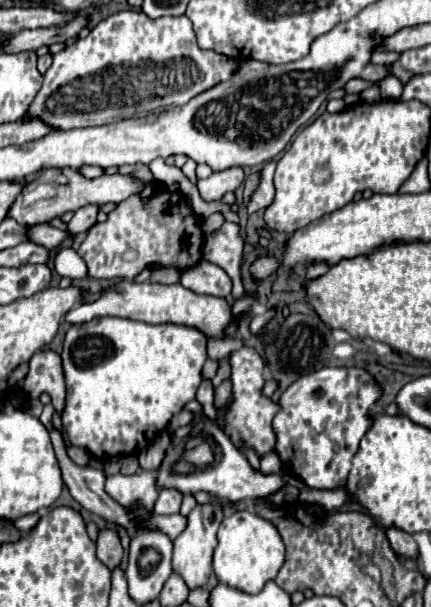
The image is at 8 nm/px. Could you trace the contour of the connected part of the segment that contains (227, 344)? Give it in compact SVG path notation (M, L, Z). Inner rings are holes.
M208 338L208 358L212 360L222 360L226 356L230 356L234 350L240 350L244 346L242 338Z

